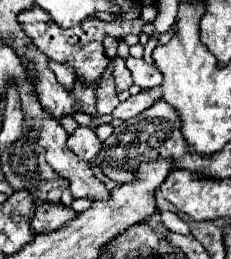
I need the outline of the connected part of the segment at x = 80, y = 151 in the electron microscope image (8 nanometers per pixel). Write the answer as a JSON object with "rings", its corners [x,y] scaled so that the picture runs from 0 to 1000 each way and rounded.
{"rings":[[[342,486],[316,517],[299,517],[290,564],[307,587],[325,587],[325,602],[342,602],[368,625],[394,625],[437,571],[437,541],[420,533],[403,494]]]}

